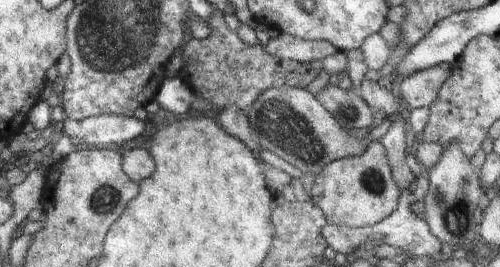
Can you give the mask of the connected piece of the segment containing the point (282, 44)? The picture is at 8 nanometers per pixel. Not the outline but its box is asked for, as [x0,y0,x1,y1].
[262,32,337,63]

